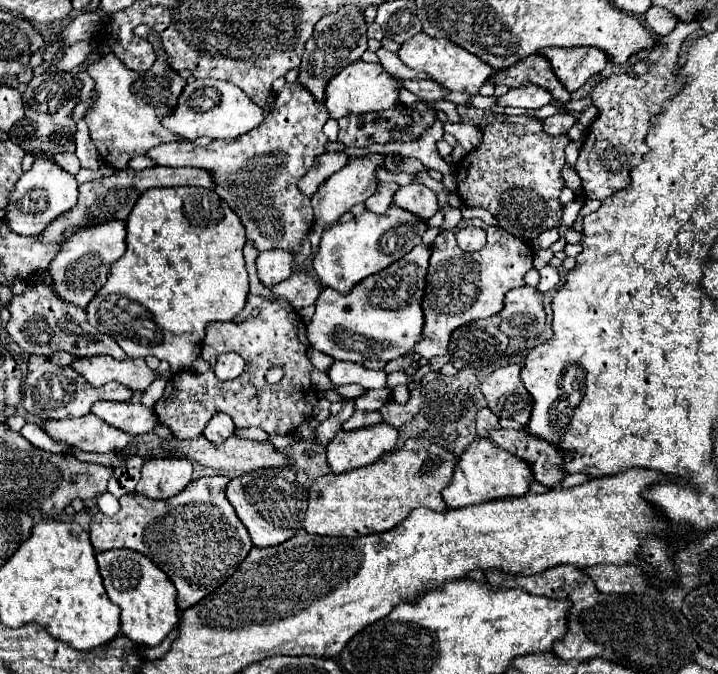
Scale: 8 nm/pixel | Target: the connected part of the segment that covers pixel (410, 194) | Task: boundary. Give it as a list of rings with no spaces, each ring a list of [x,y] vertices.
[[[421,184],[401,186],[401,188],[395,192],[393,202],[395,202],[397,206],[407,208],[409,212],[421,216],[423,220],[429,220],[429,218],[439,210],[435,192],[431,192],[427,186],[421,186]]]

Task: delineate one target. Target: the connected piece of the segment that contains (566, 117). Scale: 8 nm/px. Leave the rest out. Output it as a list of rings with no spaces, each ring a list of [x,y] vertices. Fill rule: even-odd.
[[[569,112],[555,114],[551,118],[545,118],[545,122],[543,122],[543,126],[549,134],[565,134],[573,124],[575,124],[575,116]]]

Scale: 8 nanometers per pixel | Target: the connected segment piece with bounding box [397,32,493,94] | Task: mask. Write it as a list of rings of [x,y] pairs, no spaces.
[[[419,32],[417,36],[413,36],[411,40],[403,42],[401,48],[397,50],[399,60],[417,70],[427,74],[431,80],[443,84],[445,88],[449,88],[451,92],[469,92],[469,94],[477,94],[479,88],[485,84],[485,80],[489,78],[489,74],[493,72],[491,66],[487,66],[487,62],[483,62],[479,56],[473,56],[471,52],[467,52],[465,48],[457,46],[451,40],[443,40],[443,38],[431,38],[423,32]]]

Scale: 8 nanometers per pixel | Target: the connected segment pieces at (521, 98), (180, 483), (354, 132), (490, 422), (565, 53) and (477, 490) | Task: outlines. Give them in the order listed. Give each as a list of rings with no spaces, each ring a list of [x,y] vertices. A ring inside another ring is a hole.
[[[527,84],[527,86],[521,86],[521,88],[511,88],[505,96],[497,98],[497,102],[501,106],[521,106],[521,108],[533,110],[533,108],[541,108],[545,104],[551,104],[553,96],[549,94],[547,88]]]
[[[151,458],[141,466],[137,492],[153,500],[171,498],[191,482],[191,474],[189,458]]]
[[[399,104],[385,112],[373,114],[347,114],[339,118],[339,138],[337,142],[347,148],[363,148],[369,144],[387,144],[391,142],[391,126],[405,128],[409,124],[405,106]]]
[[[483,408],[477,414],[477,432],[479,432],[479,436],[485,436],[491,430],[497,430],[497,428],[499,428],[499,418],[489,408]]]
[[[577,46],[577,48],[555,48],[555,50],[541,50],[553,66],[557,78],[561,78],[563,86],[569,92],[581,88],[593,74],[605,70],[609,56],[595,46]]]
[[[477,438],[463,450],[461,460],[453,472],[453,480],[443,490],[443,498],[449,508],[463,508],[477,502],[523,496],[527,494],[531,482],[533,482],[531,464],[527,464],[521,458],[515,458],[507,450],[501,450],[489,438]]]

